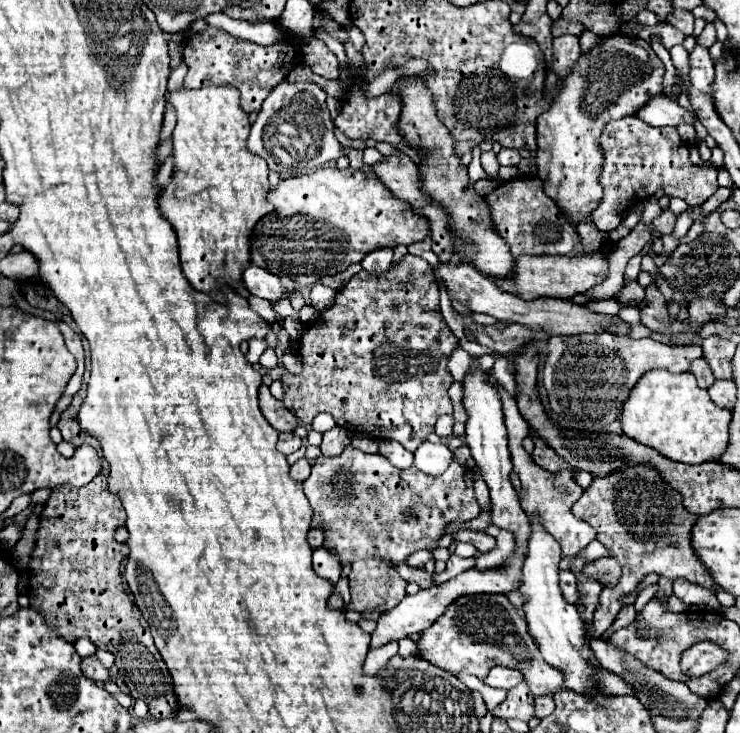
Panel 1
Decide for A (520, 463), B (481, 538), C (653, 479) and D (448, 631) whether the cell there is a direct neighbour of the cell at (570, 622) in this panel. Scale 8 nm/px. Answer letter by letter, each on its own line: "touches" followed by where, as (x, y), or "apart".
A: touches (548, 532)
B: apart
C: touches (585, 635)
D: touches (540, 652)

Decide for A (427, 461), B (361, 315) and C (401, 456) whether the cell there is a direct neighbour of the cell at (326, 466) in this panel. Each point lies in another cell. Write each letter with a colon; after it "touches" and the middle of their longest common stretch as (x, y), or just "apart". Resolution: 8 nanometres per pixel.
A: touches (432, 474)
B: touches (345, 428)
C: touches (392, 464)

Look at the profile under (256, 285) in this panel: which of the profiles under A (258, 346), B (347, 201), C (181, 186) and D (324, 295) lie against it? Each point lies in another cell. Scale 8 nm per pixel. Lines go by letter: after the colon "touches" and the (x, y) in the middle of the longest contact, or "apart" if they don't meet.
A: apart
B: touches (265, 269)
C: touches (242, 280)
D: apart

